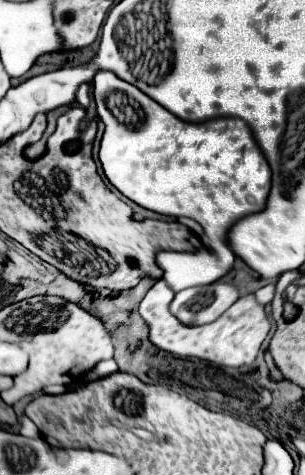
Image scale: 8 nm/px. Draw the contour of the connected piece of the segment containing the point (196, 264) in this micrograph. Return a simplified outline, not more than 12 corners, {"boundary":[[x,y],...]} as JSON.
{"boundary":[[112,72],[100,162],[142,208],[204,228],[160,251],[180,292],[228,274],[270,166],[238,118],[184,122]]}

